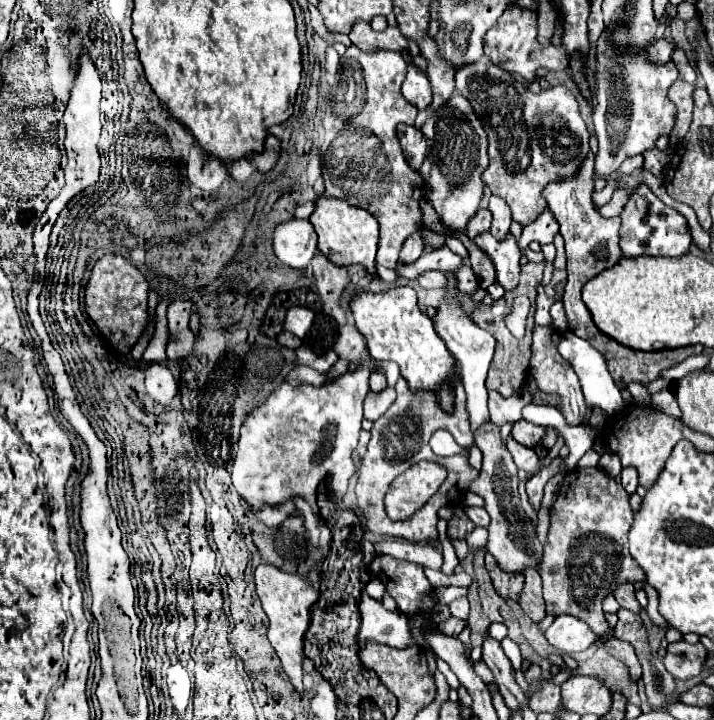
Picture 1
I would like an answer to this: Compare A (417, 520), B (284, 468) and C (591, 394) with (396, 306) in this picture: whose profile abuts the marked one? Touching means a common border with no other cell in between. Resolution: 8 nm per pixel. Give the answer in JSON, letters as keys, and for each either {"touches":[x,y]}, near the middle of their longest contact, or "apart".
{"A":{"touches":[434,394]},"B":{"touches":[391,361]},"C":"apart"}

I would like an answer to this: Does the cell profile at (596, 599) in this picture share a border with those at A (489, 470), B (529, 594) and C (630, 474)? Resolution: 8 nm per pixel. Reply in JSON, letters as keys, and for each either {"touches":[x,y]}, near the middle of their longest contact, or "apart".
{"A":{"touches":[542,558]},"B":{"touches":[542,591]},"C":{"touches":[622,486]}}

